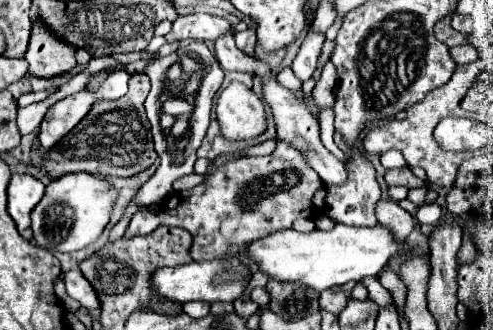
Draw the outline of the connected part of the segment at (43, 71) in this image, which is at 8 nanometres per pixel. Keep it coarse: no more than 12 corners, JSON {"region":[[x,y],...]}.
{"region":[[32,30],[28,72],[56,78],[76,66],[76,50]]}

